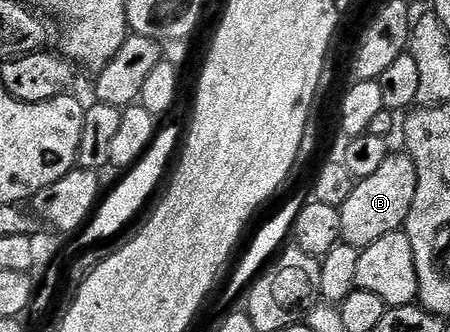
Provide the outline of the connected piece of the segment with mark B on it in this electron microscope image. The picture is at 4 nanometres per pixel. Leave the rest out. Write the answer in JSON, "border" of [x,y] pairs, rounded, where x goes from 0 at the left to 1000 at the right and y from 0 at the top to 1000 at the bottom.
{"border":[[[880,461],[862,464],[858,485],[849,485],[840,521],[829,521],[824,533],[798,542],[784,560],[778,593],[769,593],[764,614],[753,623],[758,723],[807,750],[831,738],[831,726],[840,726],[840,714],[858,714],[858,702],[891,693],[904,675],[911,617],[920,617],[920,581],[927,569],[929,521],[924,518],[920,485],[904,461],[889,461],[889,467],[880,467]]]}

